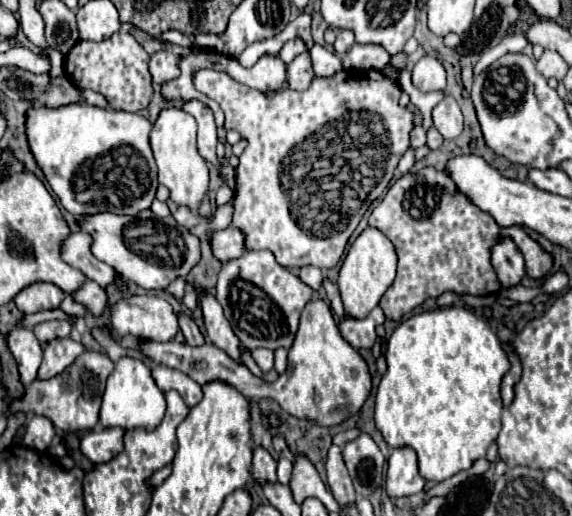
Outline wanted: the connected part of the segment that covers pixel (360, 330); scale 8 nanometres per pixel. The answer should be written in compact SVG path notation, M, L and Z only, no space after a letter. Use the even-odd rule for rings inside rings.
M376 307L368 317L354 319L350 315L344 315L344 319L338 321L338 329L342 337L356 349L370 349L376 341L374 327L384 323L384 313L380 307Z

